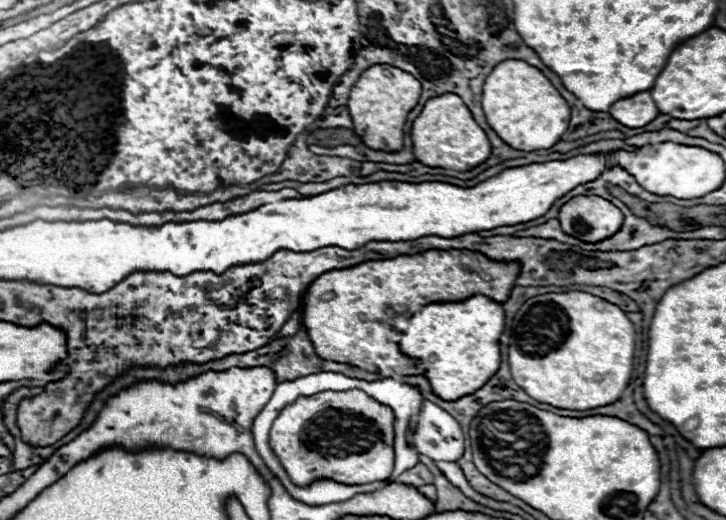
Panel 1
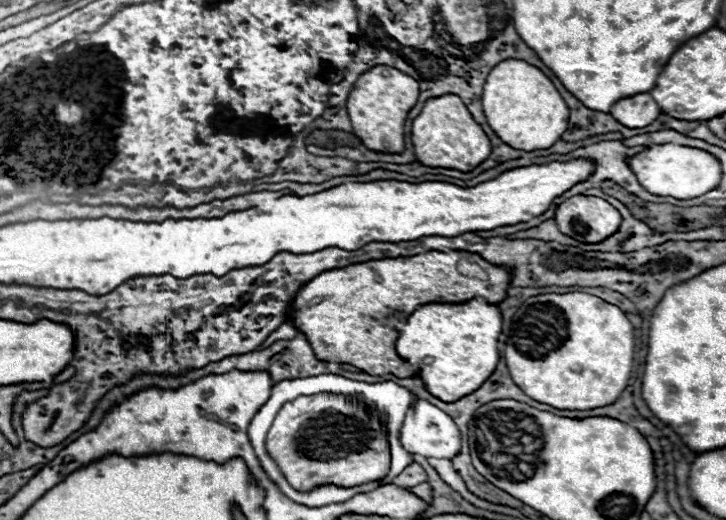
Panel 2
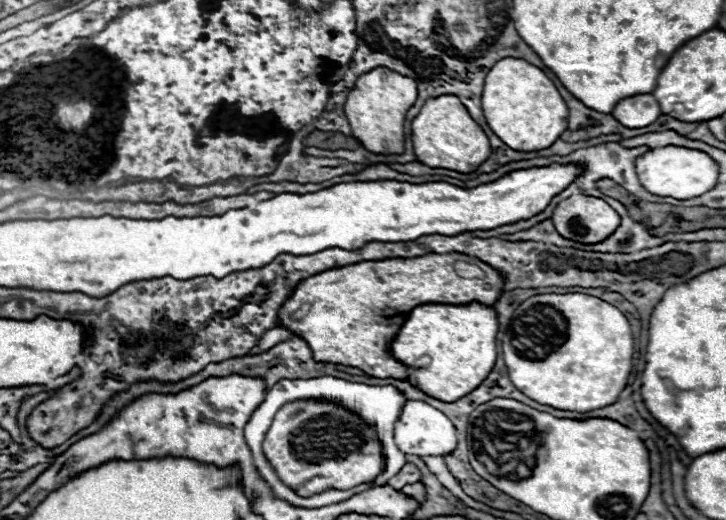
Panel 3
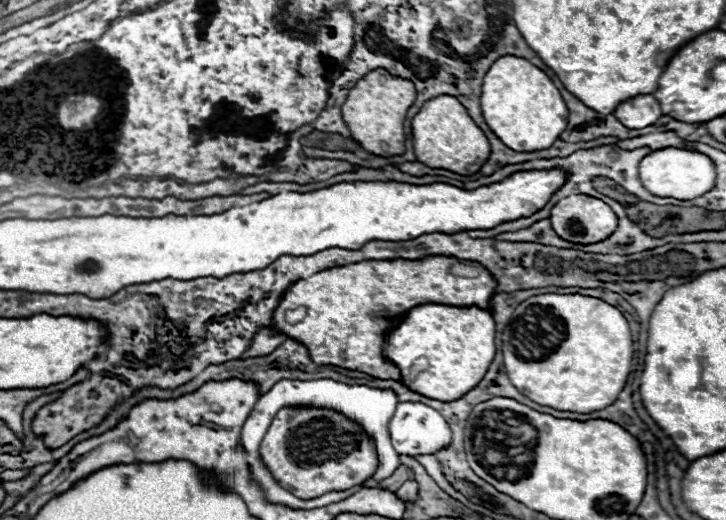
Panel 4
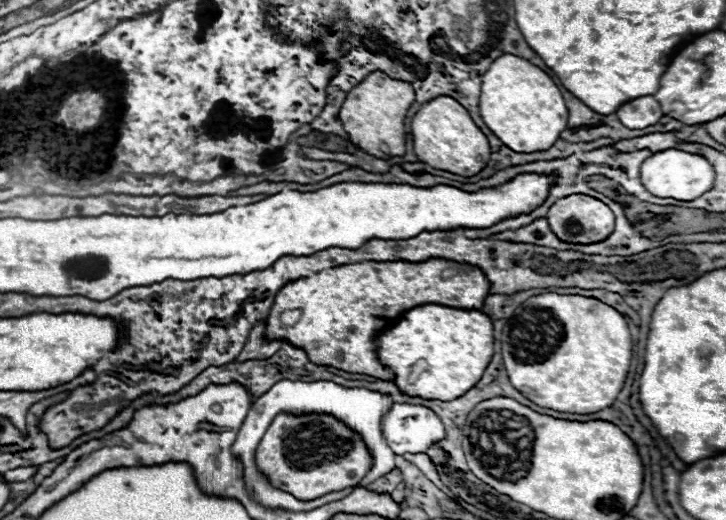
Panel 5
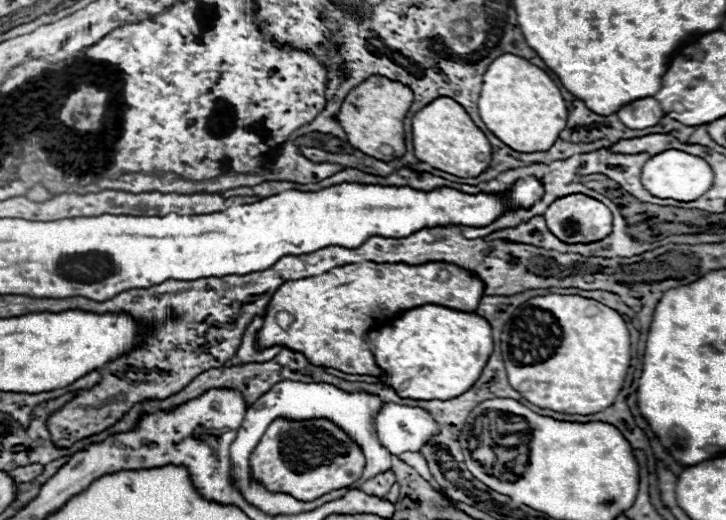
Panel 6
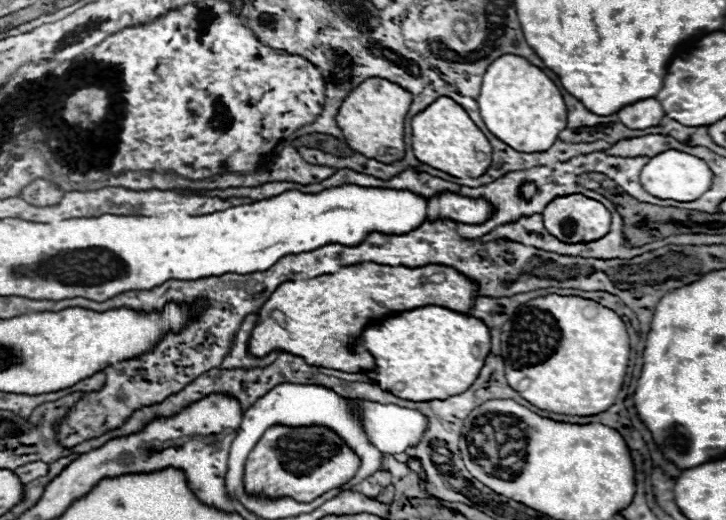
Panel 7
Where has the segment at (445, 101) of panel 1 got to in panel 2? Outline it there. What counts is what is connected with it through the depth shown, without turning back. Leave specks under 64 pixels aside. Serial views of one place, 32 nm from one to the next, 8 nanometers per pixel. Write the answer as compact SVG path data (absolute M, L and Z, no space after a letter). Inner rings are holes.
M444 94L424 104L418 118L412 122L412 144L416 160L430 168L448 168L470 172L490 156L490 140L474 122L472 114L456 94Z

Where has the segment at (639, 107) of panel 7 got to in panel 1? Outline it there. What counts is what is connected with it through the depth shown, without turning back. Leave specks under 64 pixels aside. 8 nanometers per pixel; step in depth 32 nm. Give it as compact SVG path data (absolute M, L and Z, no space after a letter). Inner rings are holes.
M648 92L648 94L634 94L632 98L624 98L624 102L616 102L610 114L628 128L640 128L652 122L660 114L660 110Z

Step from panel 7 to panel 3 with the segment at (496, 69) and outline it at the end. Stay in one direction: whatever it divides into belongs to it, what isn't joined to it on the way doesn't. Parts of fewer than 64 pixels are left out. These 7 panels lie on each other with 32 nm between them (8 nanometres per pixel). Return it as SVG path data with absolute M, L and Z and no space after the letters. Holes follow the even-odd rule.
M502 58L486 74L482 110L494 134L512 150L522 152L550 148L568 126L568 106L552 80L540 68L520 58Z

